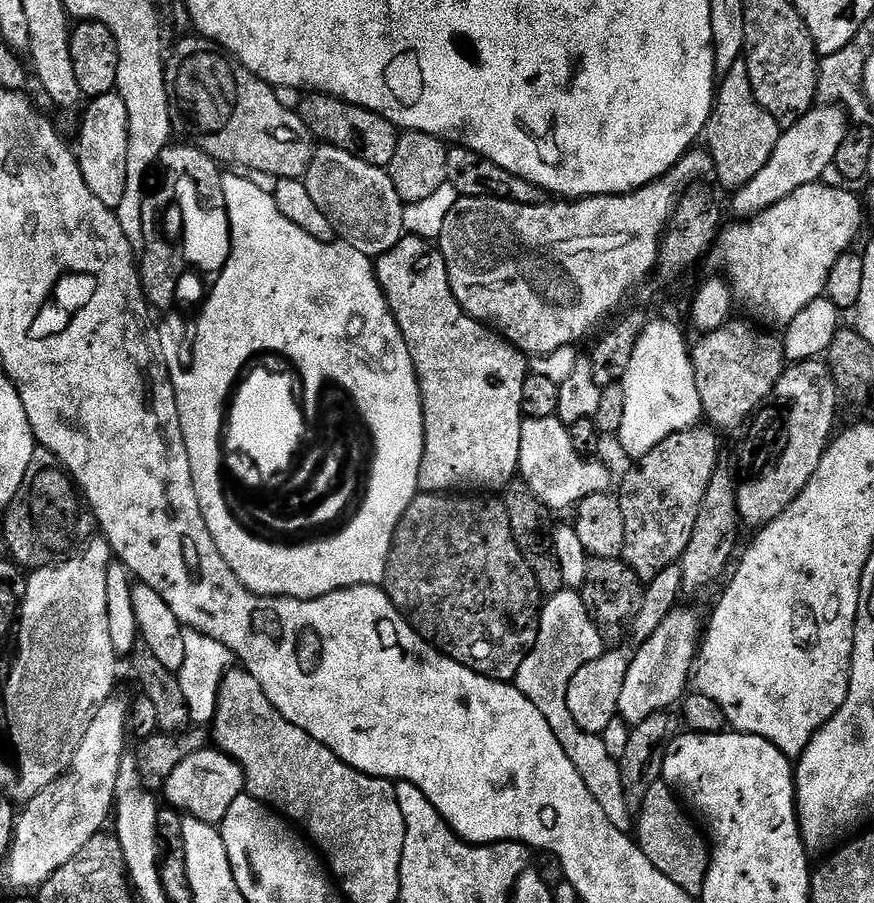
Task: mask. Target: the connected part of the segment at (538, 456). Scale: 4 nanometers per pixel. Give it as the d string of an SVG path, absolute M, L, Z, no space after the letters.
M556 416L525 419L520 443L519 475L537 498L548 508L571 509L590 494L608 492L612 476L596 460L583 460L581 449L572 440L569 425Z

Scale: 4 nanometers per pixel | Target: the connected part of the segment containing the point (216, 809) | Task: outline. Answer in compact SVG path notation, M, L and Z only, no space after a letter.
M201 746L178 762L162 789L162 795L178 811L188 812L184 814L193 820L217 826L226 818L226 810L230 810L234 798L245 795L245 792L244 769L240 763L212 746Z

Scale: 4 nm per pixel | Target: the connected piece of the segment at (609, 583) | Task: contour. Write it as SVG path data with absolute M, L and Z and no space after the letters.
M589 559L582 595L590 618L596 624L605 645L620 646L627 641L624 639L627 638L628 631L635 626L636 619L644 612L645 587L645 581L641 580L640 575L624 563L623 559Z

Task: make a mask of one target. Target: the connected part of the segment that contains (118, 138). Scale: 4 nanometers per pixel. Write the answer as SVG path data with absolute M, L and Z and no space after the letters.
M115 91L87 101L84 125L80 128L80 145L75 145L76 160L80 163L86 186L110 209L115 209L126 194L126 154L128 153L128 115L126 102Z

